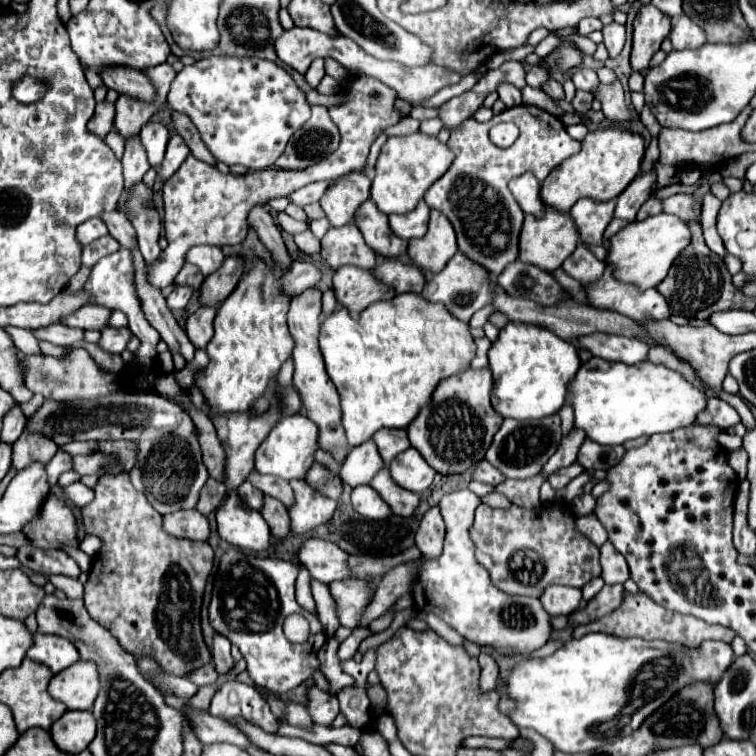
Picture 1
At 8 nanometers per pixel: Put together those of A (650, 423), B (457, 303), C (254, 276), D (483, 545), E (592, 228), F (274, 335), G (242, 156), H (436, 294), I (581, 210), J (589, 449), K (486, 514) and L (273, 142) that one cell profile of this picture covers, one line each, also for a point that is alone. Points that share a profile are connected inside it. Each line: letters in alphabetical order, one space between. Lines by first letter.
A
B H
C F
D K
E I
G L
J

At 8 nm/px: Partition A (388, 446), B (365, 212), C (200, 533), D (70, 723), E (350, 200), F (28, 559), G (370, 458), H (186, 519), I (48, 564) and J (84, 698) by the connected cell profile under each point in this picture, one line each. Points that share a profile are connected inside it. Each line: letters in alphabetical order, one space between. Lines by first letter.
A
B
C H
D
E
F I
G
J

